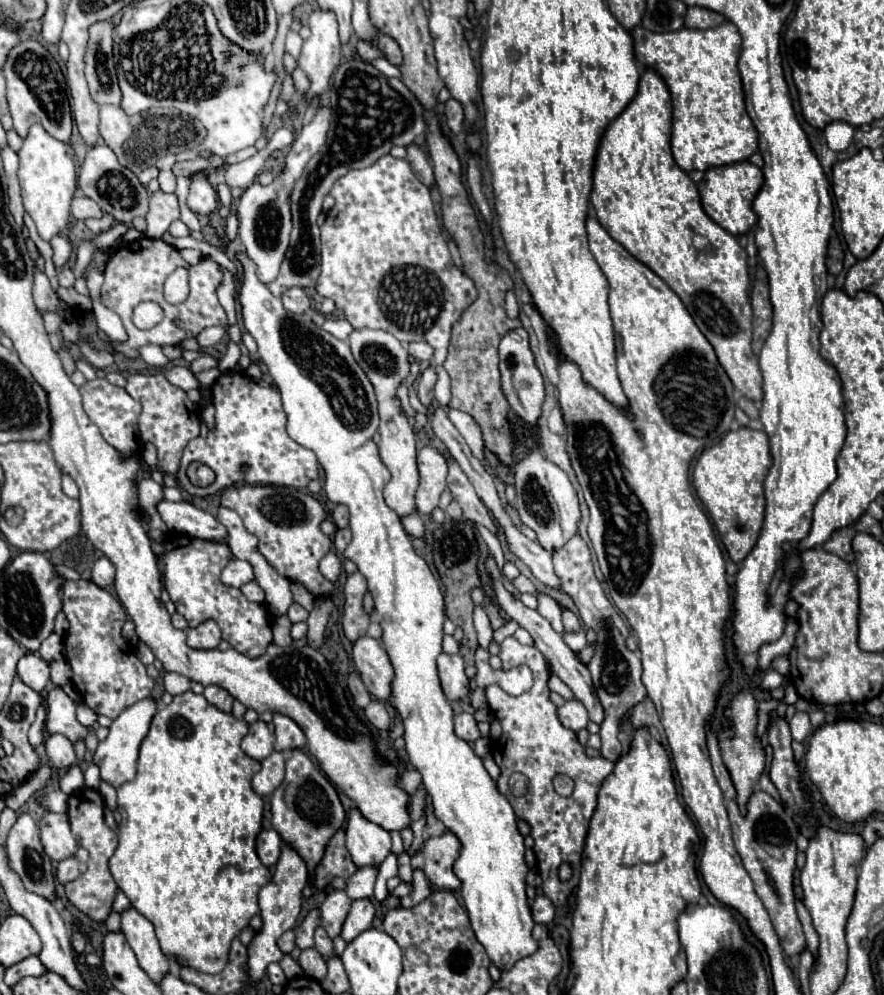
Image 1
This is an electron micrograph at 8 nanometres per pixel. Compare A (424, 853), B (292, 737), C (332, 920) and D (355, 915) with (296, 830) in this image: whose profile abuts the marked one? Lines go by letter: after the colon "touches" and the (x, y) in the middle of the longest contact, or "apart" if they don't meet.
A: apart
B: touches (295, 748)
C: apart
D: apart

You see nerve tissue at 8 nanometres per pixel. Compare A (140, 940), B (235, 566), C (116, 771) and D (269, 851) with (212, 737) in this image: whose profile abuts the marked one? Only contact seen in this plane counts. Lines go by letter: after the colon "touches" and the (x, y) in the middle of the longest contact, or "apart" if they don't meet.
A: touches (154, 932)
B: apart
C: touches (140, 747)
D: touches (258, 855)

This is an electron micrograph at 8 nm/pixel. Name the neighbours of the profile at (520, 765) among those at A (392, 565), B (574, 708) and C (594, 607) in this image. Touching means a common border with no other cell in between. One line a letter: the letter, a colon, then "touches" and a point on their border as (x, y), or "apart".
A: touches (500, 791)
B: touches (561, 722)
C: touches (606, 758)

